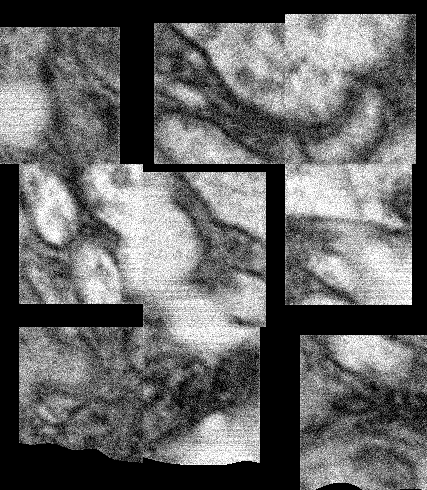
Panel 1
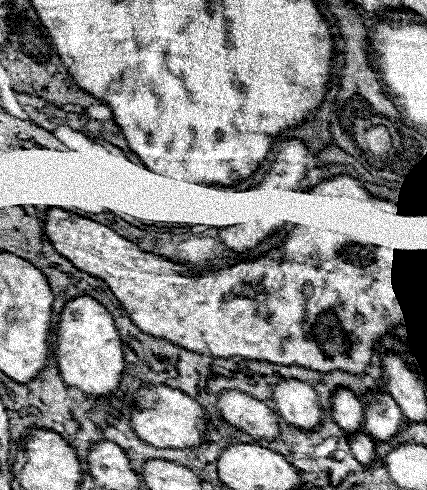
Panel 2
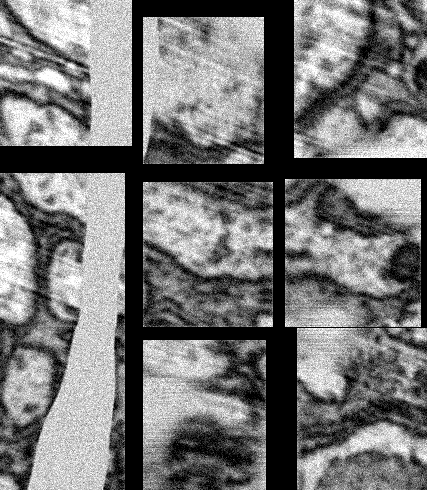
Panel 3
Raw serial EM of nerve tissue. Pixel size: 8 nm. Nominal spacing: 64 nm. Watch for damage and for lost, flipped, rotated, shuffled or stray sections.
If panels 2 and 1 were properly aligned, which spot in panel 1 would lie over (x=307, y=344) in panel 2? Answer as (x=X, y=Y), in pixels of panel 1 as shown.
(x=384, y=205)

